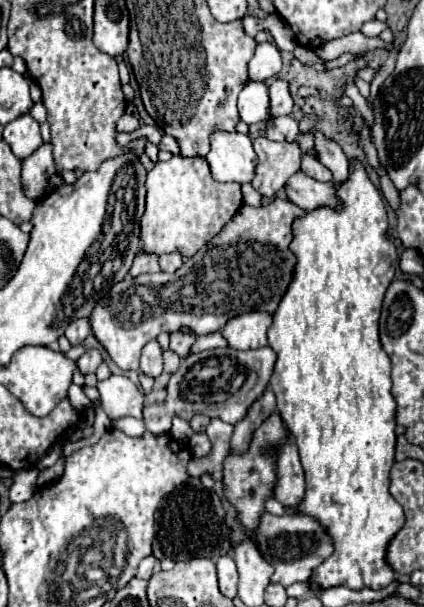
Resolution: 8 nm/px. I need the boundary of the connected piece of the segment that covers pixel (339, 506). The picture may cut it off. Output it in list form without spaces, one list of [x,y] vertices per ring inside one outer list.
[[[356,163],[356,167],[350,171],[350,177],[344,185],[338,187],[336,195],[344,201],[344,209],[342,211],[334,211],[328,207],[320,207],[314,209],[310,213],[306,213],[304,217],[296,219],[294,223],[294,241],[290,245],[292,253],[296,255],[298,263],[296,263],[296,273],[292,279],[292,285],[288,287],[288,293],[282,297],[278,311],[274,313],[274,321],[268,329],[268,345],[276,351],[278,361],[270,379],[270,387],[276,395],[276,403],[278,403],[278,411],[282,421],[286,423],[286,427],[290,429],[290,433],[296,437],[298,449],[300,449],[300,459],[302,459],[302,467],[304,467],[304,477],[306,477],[306,493],[304,499],[290,511],[300,513],[300,515],[308,515],[314,517],[328,533],[332,545],[334,545],[334,553],[320,565],[314,569],[312,573],[312,591],[322,591],[322,589],[330,589],[330,587],[338,587],[344,585],[352,591],[360,591],[362,587],[370,587],[370,589],[384,589],[388,587],[394,579],[396,573],[392,571],[392,567],[386,561],[386,551],[388,551],[388,543],[392,541],[392,537],[402,529],[404,525],[404,511],[400,507],[400,503],[390,495],[388,487],[390,487],[390,469],[394,465],[394,445],[396,445],[396,403],[390,395],[392,389],[392,381],[390,381],[390,359],[384,353],[382,345],[380,345],[380,337],[378,337],[378,317],[380,317],[380,309],[382,309],[382,299],[384,293],[390,285],[390,281],[394,279],[396,267],[398,267],[398,253],[394,243],[386,237],[386,229],[388,229],[388,217],[386,217],[386,207],[382,203],[382,197],[378,193],[378,189],[372,185],[372,181],[368,179],[362,163]]]

